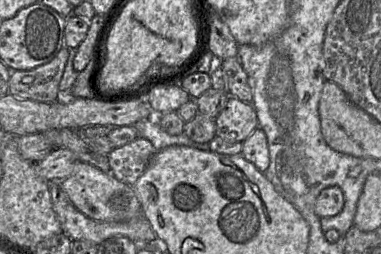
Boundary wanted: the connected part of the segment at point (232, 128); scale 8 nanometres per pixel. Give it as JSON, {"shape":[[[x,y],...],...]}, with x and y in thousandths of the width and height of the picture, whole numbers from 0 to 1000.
{"shape":[[[601,378],[588,429],[564,472],[564,531],[596,563],[638,563],[677,500],[659,406]]]}

